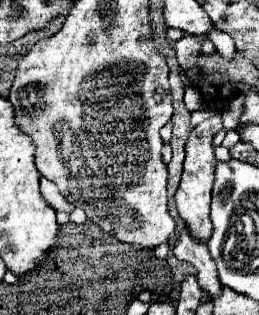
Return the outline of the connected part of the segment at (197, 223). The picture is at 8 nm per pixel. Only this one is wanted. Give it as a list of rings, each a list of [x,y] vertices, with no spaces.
[[[214,113],[210,119],[202,121],[198,127],[190,131],[190,137],[186,141],[186,161],[184,161],[184,173],[180,187],[176,191],[176,207],[180,217],[186,221],[188,227],[192,227],[192,235],[198,239],[204,239],[208,243],[208,235],[212,235],[212,223],[210,223],[210,197],[212,197],[212,185],[214,185],[214,169],[216,169],[216,157],[214,157],[214,135],[222,129],[222,117],[220,113]]]

